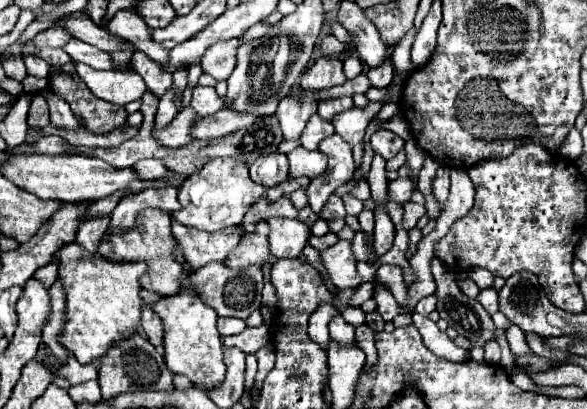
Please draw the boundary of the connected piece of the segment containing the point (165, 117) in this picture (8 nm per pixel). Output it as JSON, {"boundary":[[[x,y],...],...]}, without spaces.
{"boundary":[[[172,86],[172,88],[162,96],[160,106],[158,106],[156,124],[154,124],[154,128],[158,128],[158,130],[164,130],[164,128],[172,122],[172,118],[178,114],[178,112],[174,112],[174,98],[170,96],[170,92],[174,92],[174,86]]]}

